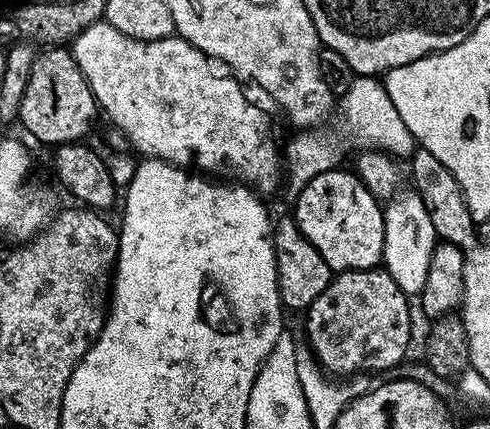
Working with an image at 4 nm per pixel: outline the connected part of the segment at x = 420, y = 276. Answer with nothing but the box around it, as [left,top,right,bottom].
[381,188,440,296]

